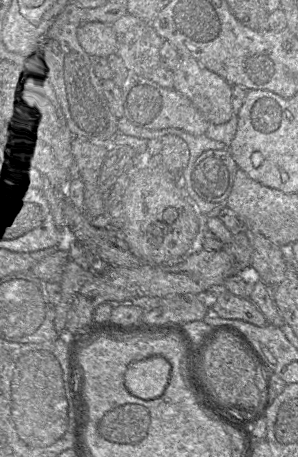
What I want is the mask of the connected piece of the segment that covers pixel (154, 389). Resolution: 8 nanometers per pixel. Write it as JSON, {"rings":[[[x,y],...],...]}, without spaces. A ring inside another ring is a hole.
{"rings":[[[151,356],[132,362],[125,374],[128,391],[143,400],[152,400],[163,395],[170,380],[170,362],[162,356]]]}

